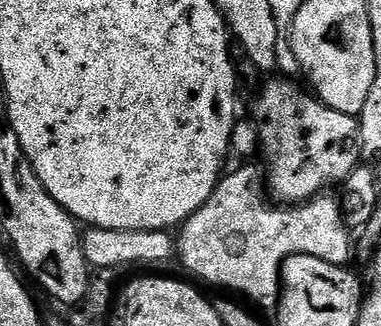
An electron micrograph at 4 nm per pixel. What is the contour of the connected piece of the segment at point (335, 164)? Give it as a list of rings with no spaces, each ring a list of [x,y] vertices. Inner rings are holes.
[[[277,75],[272,79],[274,81],[269,81],[261,89],[261,97],[257,97],[253,101],[253,117],[257,121],[265,121],[261,125],[261,145],[265,148],[265,153],[269,156],[269,173],[267,169],[267,189],[271,194],[272,200],[274,202],[280,203],[286,207],[291,205],[301,205],[305,201],[311,201],[315,197],[322,196],[326,192],[325,189],[328,185],[340,186],[342,183],[346,182],[348,177],[353,171],[360,166],[363,161],[363,154],[361,151],[361,123],[360,120],[351,115],[343,115],[343,111],[335,111],[331,107],[327,107],[322,101],[317,100],[316,96],[312,92],[300,89],[299,86],[293,85],[292,80],[286,79],[284,76]]]

